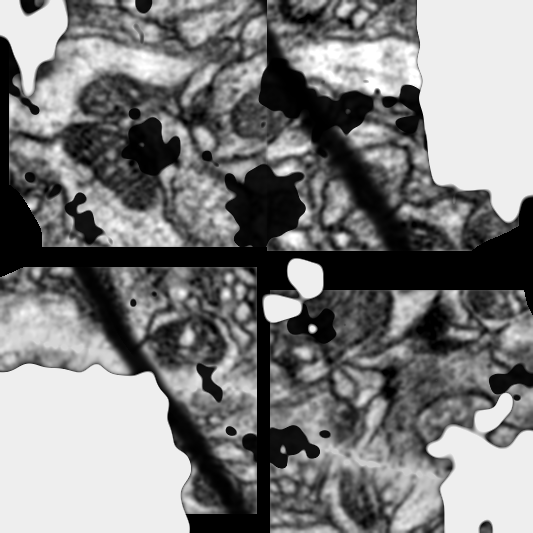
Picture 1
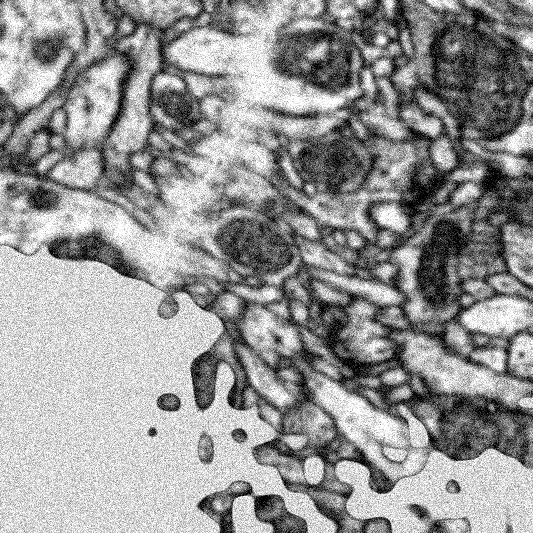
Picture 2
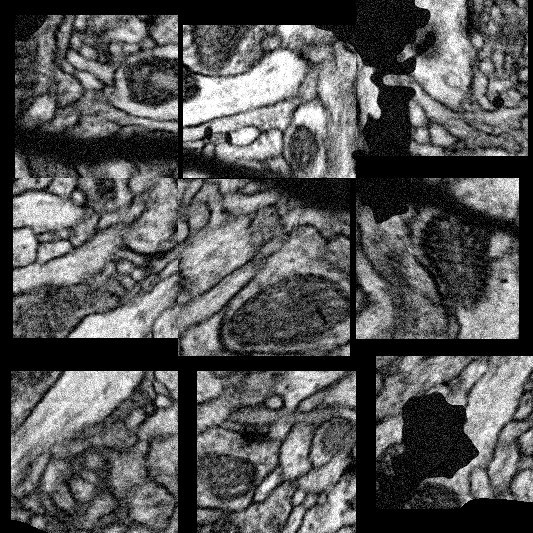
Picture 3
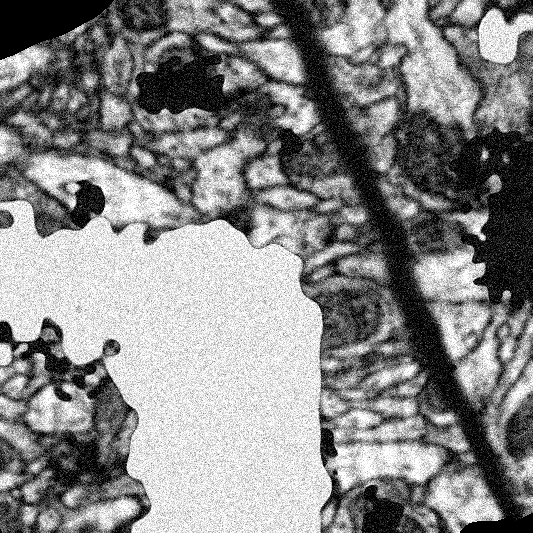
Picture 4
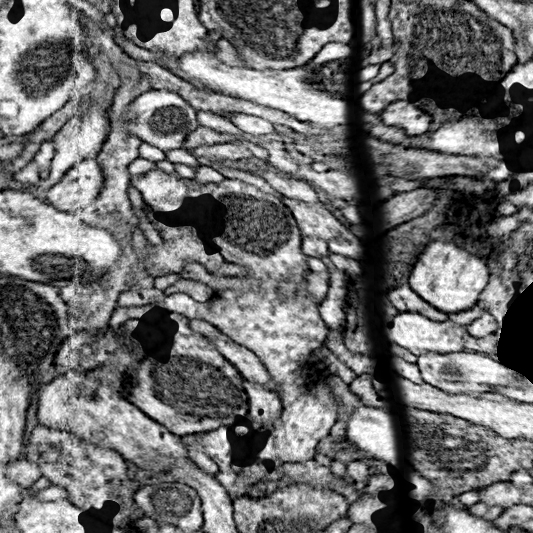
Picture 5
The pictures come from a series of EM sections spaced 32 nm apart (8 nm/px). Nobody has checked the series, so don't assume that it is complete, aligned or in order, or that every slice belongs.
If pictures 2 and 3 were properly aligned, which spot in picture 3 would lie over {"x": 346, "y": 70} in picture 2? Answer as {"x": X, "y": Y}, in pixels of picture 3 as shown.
{"x": 133, "y": 90}

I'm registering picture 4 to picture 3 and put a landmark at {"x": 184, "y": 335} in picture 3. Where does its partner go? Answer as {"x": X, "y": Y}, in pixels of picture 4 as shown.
{"x": 250, "y": 182}

